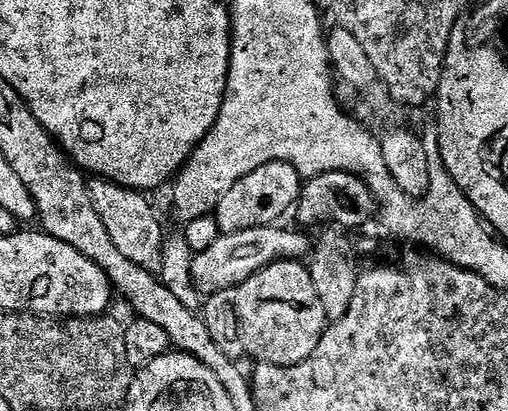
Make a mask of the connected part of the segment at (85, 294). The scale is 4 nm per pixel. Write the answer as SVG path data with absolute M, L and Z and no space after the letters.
M18 231L18 239L16 301L22 305L18 307L18 314L32 319L92 319L104 315L108 300L114 297L114 290L109 274L101 270L92 258L43 231Z

